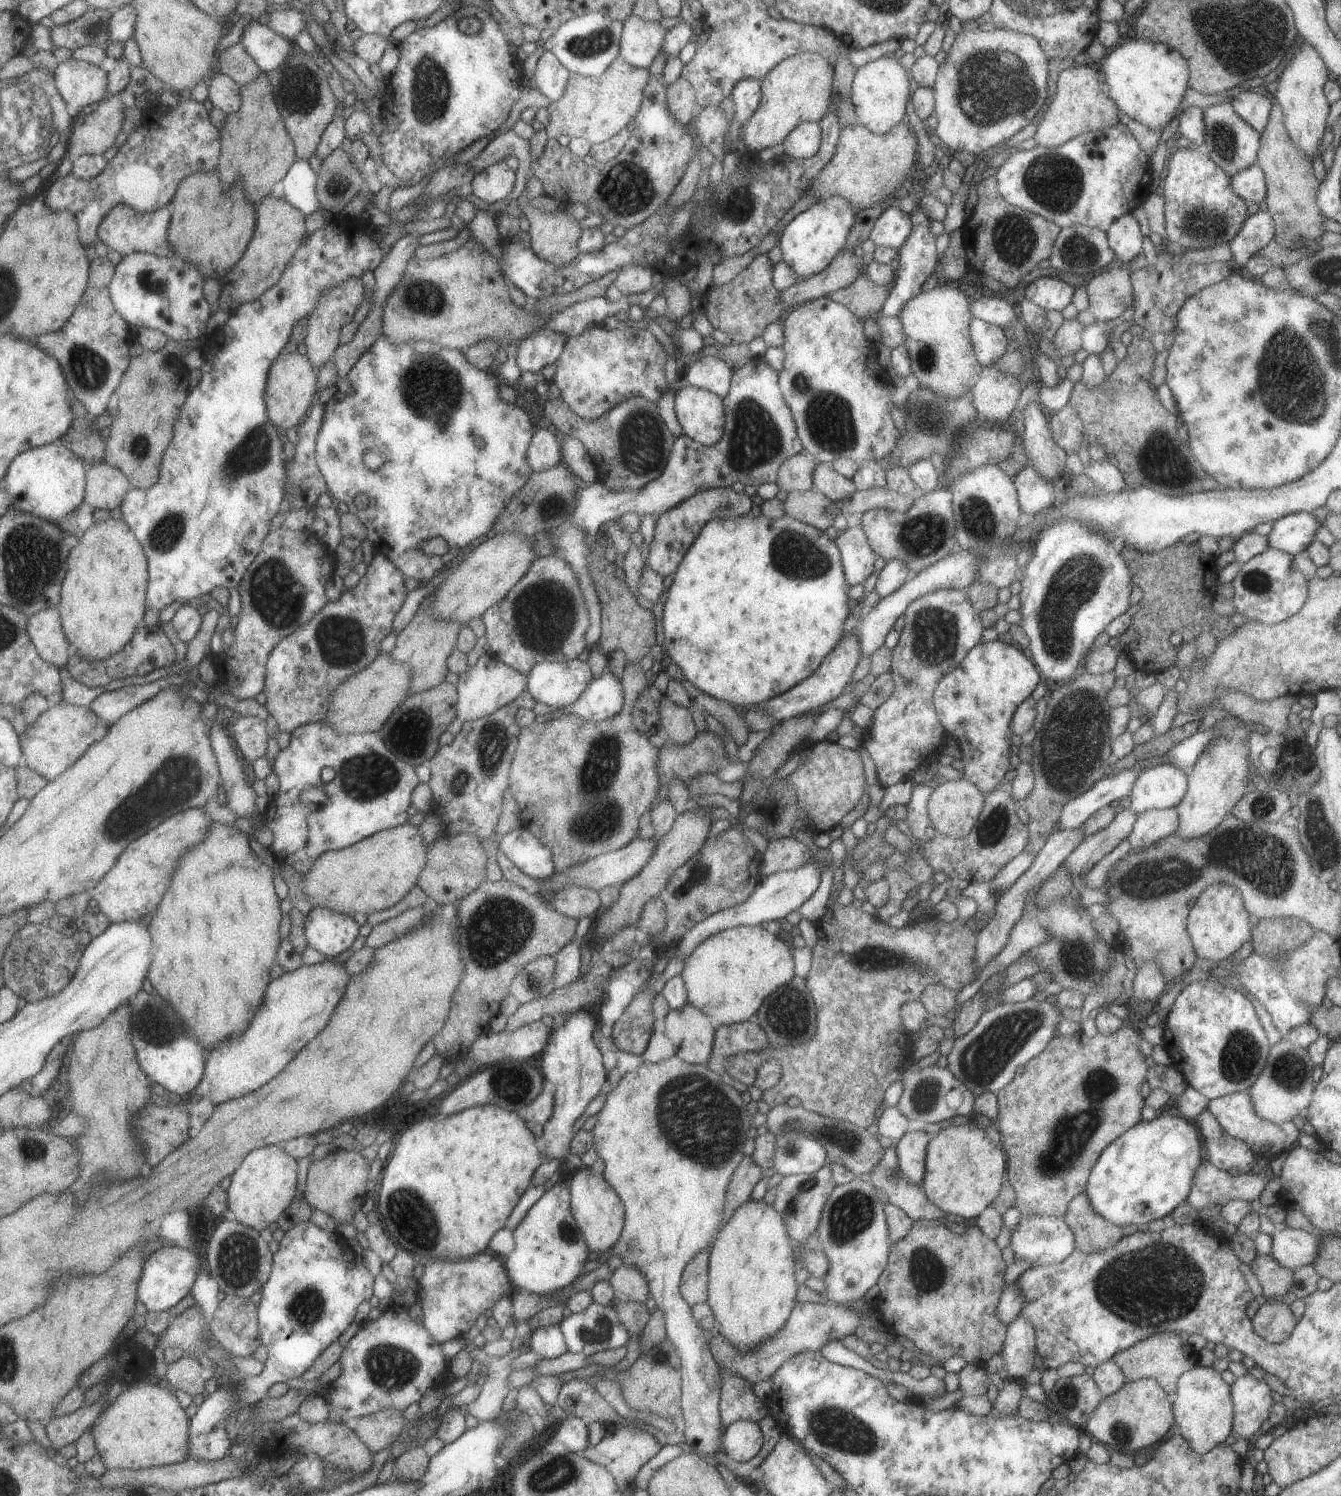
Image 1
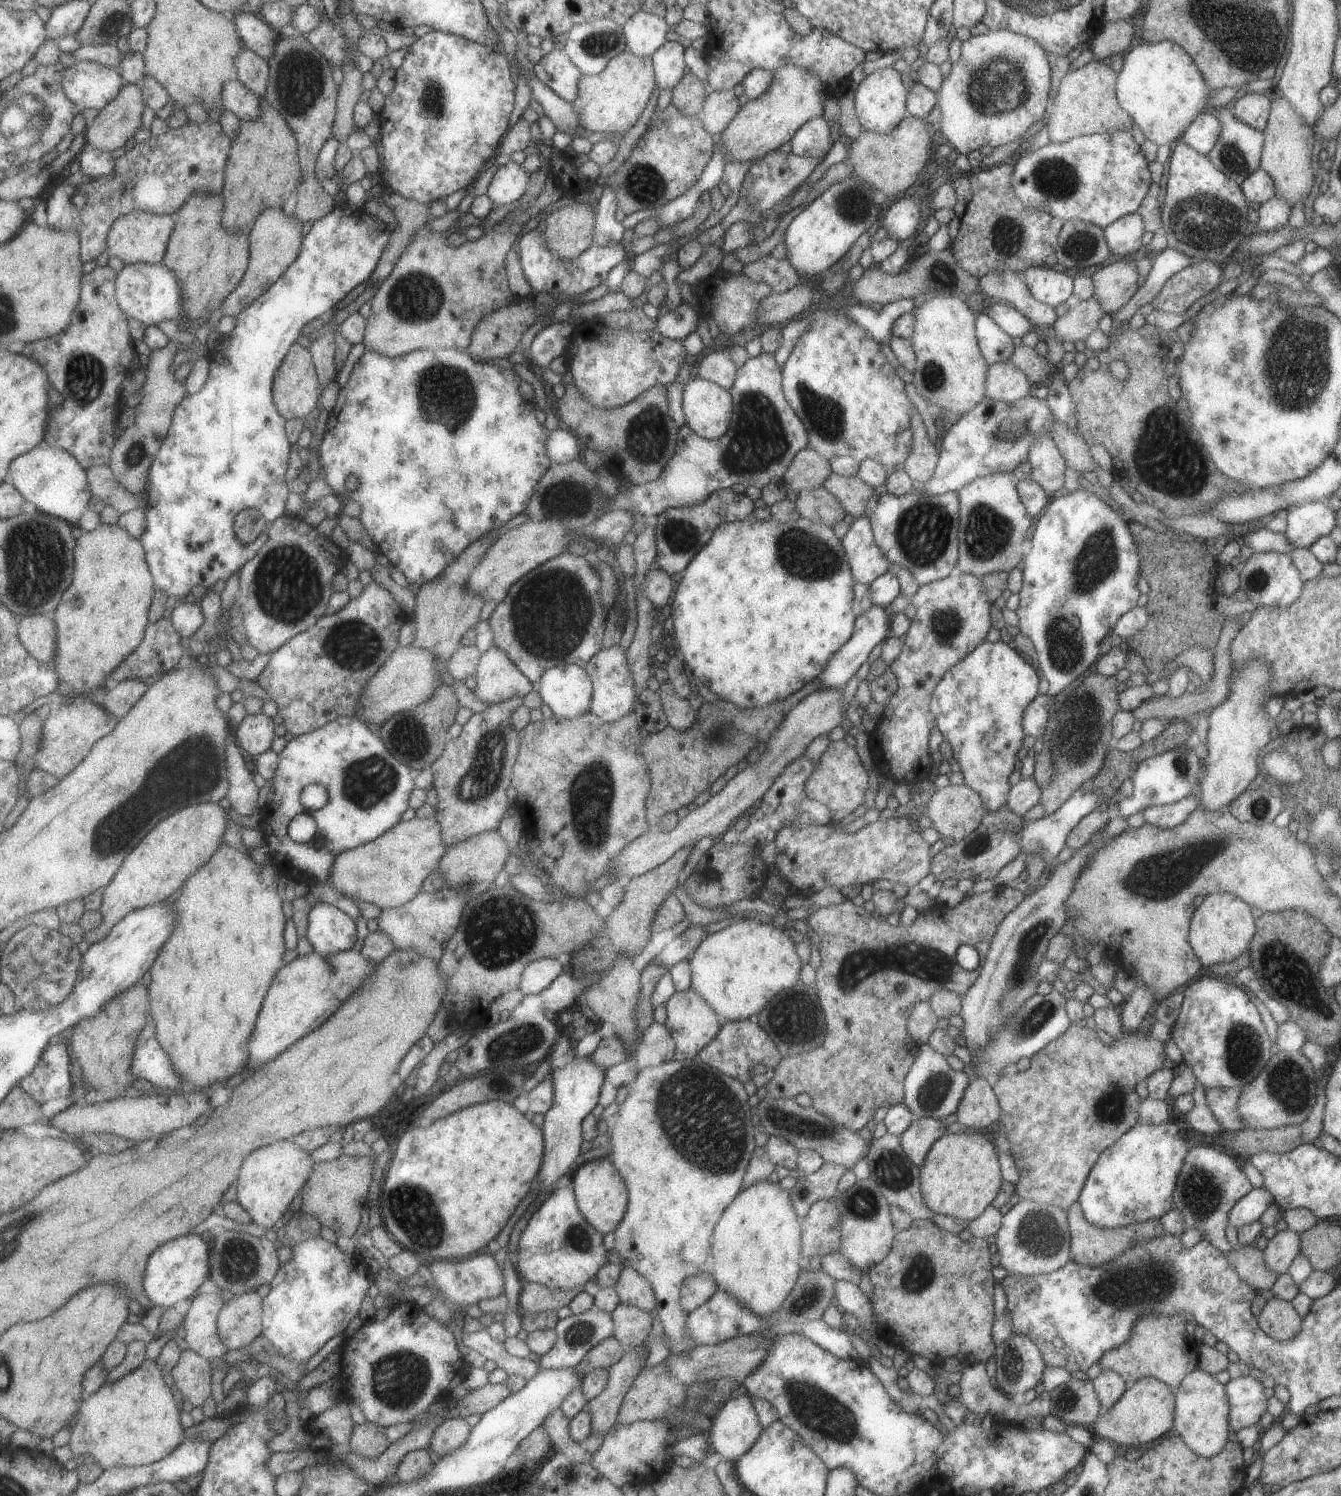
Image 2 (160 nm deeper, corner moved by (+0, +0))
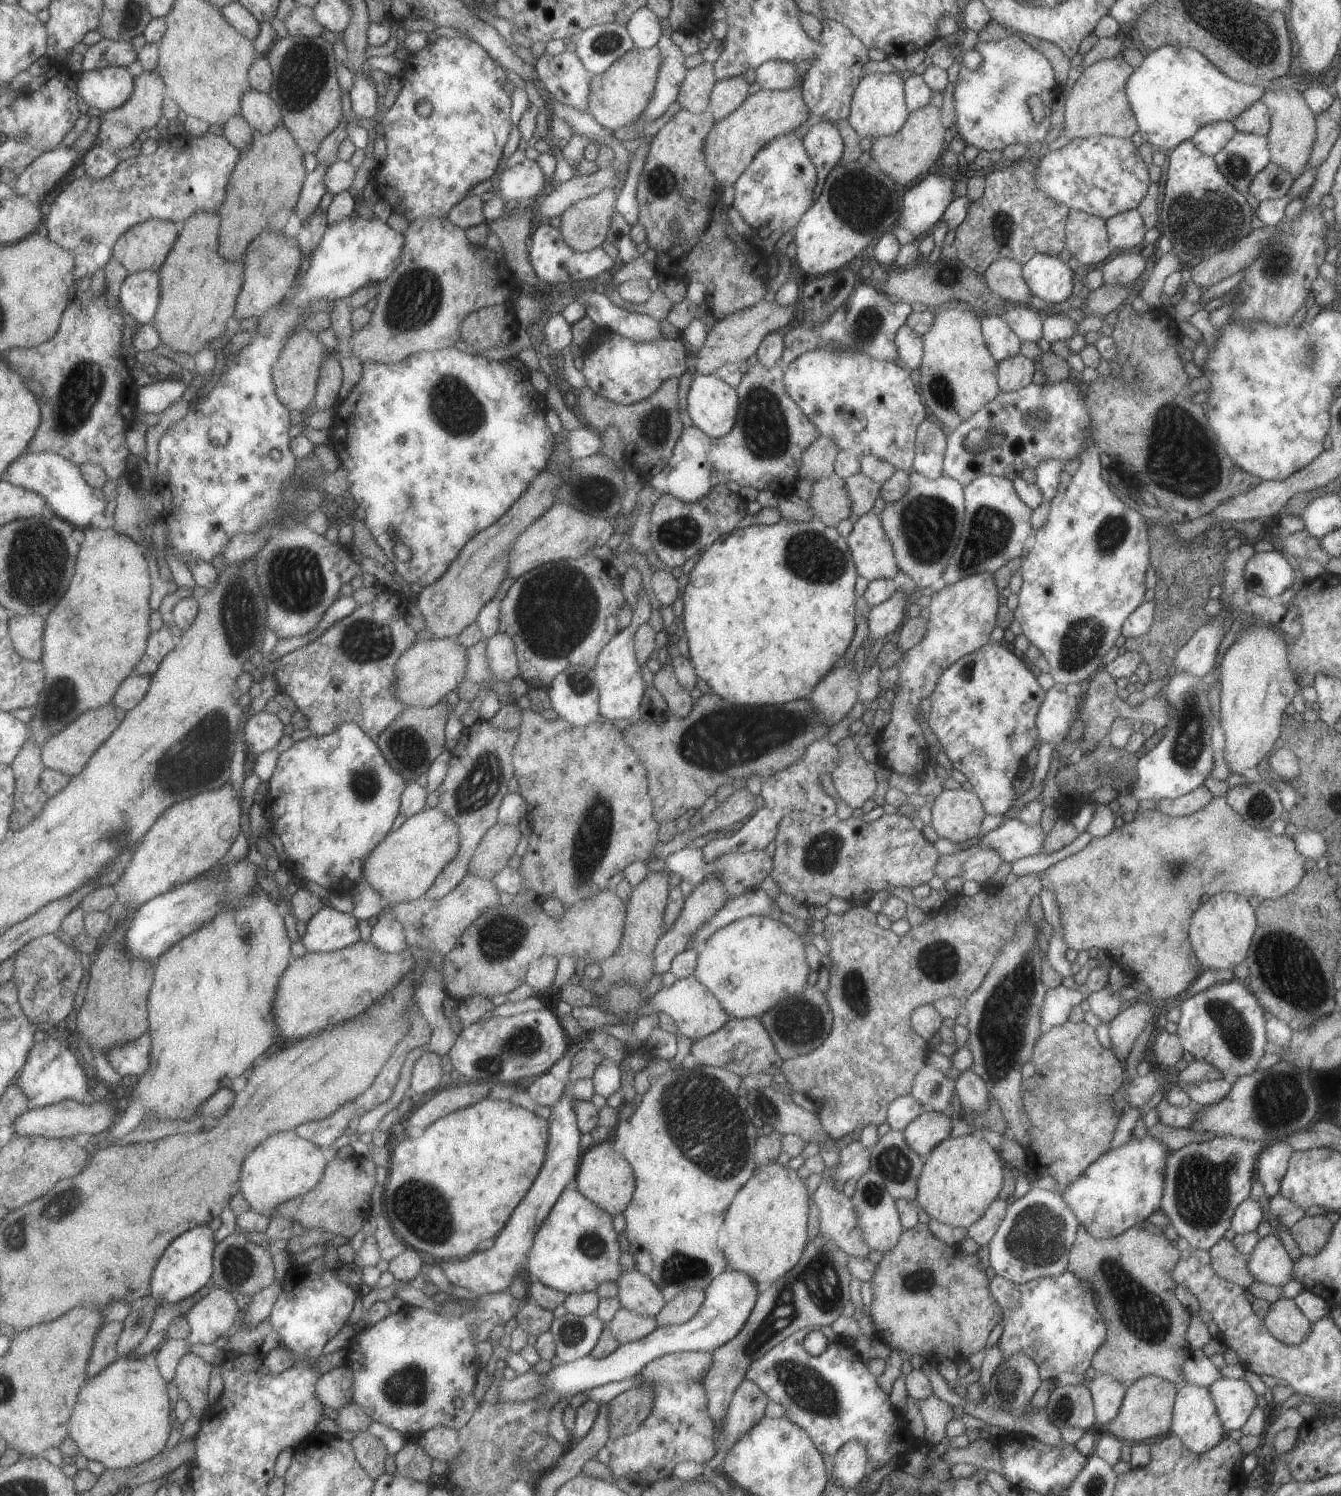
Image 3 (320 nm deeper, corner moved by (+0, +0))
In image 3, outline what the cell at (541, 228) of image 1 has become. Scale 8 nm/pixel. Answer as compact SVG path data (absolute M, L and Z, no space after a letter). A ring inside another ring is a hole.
M603 189L568 206L560 214L559 230L565 244L577 252L599 247L609 232L616 195L613 189Z

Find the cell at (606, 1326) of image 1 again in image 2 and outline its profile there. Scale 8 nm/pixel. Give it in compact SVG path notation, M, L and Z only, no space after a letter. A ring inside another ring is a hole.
M593 1309L581 1314L572 1314L564 1319L558 1320L553 1329L556 1332L555 1345L545 1354L540 1355L539 1368L574 1368L592 1346L595 1346L605 1337L611 1336L612 1318L607 1313Z

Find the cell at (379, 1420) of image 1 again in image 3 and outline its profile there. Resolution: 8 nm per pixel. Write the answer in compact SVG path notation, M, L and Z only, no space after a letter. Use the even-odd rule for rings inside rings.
M368 1430L357 1433L350 1441L355 1458L367 1473L367 1476L371 1480L381 1476L384 1473L383 1460L385 1460L385 1454L387 1454L385 1445Z

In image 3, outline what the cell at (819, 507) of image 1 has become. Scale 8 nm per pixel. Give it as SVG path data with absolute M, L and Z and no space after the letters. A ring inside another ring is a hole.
M835 472L819 477L810 490L808 505L823 524L836 527L850 513L850 498L843 479Z

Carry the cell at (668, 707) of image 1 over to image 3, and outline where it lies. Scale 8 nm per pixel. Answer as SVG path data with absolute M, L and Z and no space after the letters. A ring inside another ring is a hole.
M662 664L657 672L652 674L651 686L655 687L665 699L667 706L677 718L685 718L692 709L693 700L678 682L670 664Z

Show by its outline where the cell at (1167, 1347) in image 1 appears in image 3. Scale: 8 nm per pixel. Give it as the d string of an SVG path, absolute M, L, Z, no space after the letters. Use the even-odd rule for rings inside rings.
M1147 1220L1137 1222L1121 1234L1106 1239L1093 1238L1079 1225L1068 1254L1066 1270L1088 1284L1095 1306L1105 1323L1105 1340L1090 1360L1090 1366L1097 1374L1112 1376L1124 1385L1147 1375L1164 1378L1176 1386L1185 1383L1180 1375L1180 1366L1191 1353L1185 1338L1191 1314L1175 1297L1173 1291L1177 1284L1170 1274L1179 1262L1180 1251L1180 1243L1169 1241L1158 1226Z

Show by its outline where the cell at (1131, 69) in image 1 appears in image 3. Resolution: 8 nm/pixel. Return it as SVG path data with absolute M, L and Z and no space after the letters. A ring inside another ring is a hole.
M1163 45L1155 50L1144 50L1144 59L1129 75L1124 86L1131 110L1138 124L1143 142L1163 153L1173 150L1180 142L1190 139L1202 126L1219 121L1232 121L1248 106L1262 98L1265 86L1255 86L1225 76L1198 50L1191 47Z

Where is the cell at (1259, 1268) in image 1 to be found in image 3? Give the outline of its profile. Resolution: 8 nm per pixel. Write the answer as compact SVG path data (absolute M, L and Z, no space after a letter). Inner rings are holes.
M1221 1237L1209 1251L1211 1268L1219 1278L1232 1282L1242 1289L1255 1281L1246 1267L1247 1256L1239 1253L1231 1241Z

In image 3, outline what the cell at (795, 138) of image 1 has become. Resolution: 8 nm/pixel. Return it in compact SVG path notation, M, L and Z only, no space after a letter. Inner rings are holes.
M814 120L806 134L802 136L802 143L807 156L815 166L818 182L821 184L843 154L843 140L839 131L831 122Z

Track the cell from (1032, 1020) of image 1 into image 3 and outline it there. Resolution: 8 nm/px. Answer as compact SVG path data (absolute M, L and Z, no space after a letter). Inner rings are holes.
M1061 983L1053 989L1046 989L1043 997L1040 1012L1040 1029L1043 1033L1053 1025L1057 1026L1067 1021L1070 1008L1085 998L1078 990L1065 987Z

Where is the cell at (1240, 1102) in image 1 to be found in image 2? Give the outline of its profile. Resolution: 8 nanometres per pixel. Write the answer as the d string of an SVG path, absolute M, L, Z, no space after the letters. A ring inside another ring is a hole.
M1204 1088L1204 1097L1209 1110L1223 1129L1236 1131L1244 1128L1236 1111L1237 1099L1239 1098L1238 1088Z

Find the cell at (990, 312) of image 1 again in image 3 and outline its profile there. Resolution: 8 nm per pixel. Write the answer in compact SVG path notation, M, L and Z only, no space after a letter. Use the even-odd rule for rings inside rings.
M1019 304L1008 306L1002 318L1020 341L1037 342L1042 338L1043 316L1037 310Z

